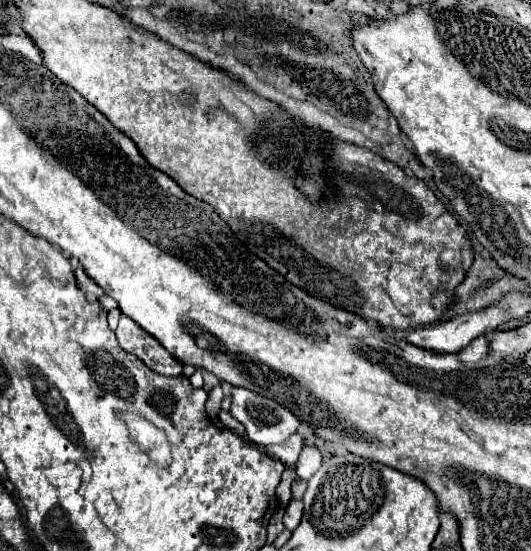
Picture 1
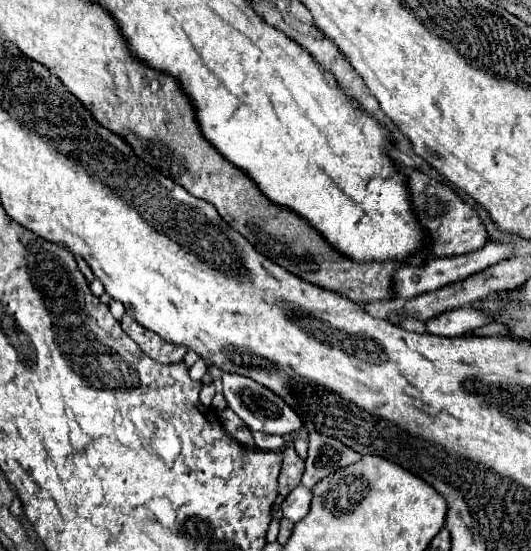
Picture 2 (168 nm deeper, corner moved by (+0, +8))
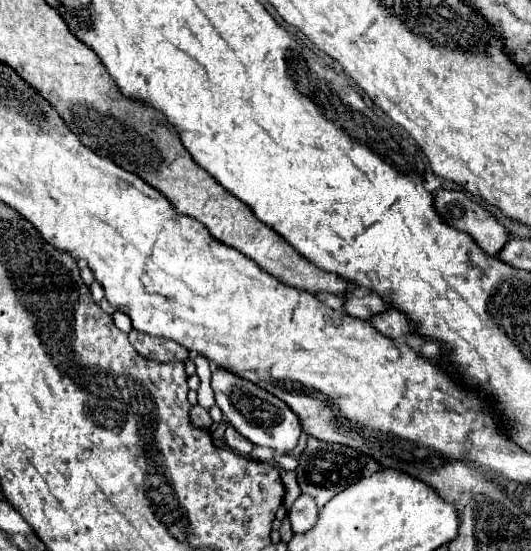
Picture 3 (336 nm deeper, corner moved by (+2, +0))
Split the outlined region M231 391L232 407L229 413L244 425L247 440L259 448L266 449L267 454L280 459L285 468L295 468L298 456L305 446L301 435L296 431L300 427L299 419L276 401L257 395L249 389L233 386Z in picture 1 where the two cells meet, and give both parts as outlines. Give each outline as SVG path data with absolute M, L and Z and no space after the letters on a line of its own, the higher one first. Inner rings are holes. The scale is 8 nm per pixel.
M232 387L232 407L230 407L230 415L244 425L246 430L246 438L251 444L259 448L266 449L269 446L284 443L291 437L300 427L300 421L294 417L291 411L279 405L276 401L257 395L256 393L244 389L244 387Z
M294 433L284 443L267 447L266 452L280 459L284 463L285 468L295 468L298 456L300 456L301 450L305 446L304 443L301 435Z

